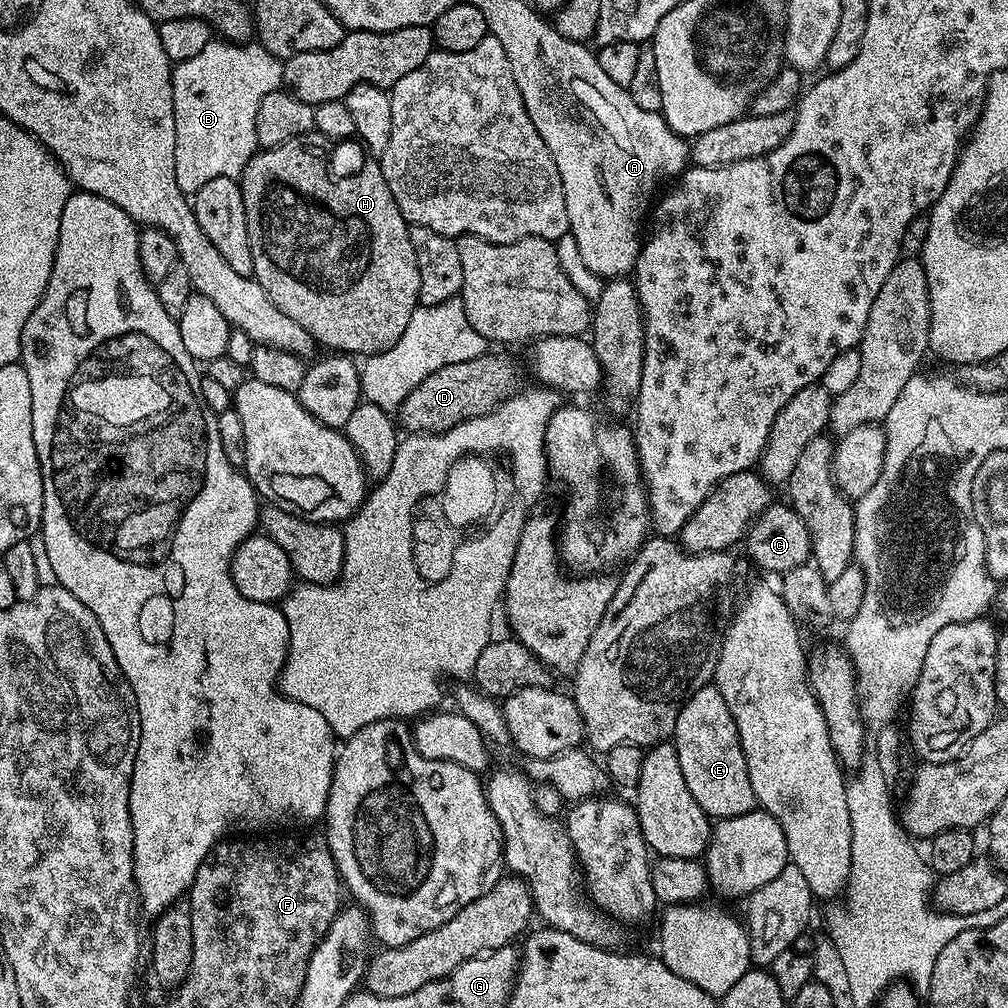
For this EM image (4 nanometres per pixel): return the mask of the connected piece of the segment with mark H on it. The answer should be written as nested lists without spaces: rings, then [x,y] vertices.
[[[319,134],[299,136],[290,142],[282,142],[273,148],[260,148],[255,151],[249,164],[241,173],[238,183],[242,190],[242,202],[246,206],[246,230],[250,238],[250,254],[254,258],[252,276],[266,290],[270,302],[286,314],[286,318],[294,318],[302,330],[306,330],[316,339],[317,345],[324,344],[336,354],[351,354],[356,358],[377,356],[380,352],[390,350],[402,338],[406,325],[410,322],[410,314],[420,304],[420,275],[418,274],[418,258],[414,254],[414,246],[410,243],[410,225],[402,214],[394,194],[390,194],[390,186],[386,186],[386,178],[380,169],[380,161],[373,153],[355,139],[334,141],[327,140]]]

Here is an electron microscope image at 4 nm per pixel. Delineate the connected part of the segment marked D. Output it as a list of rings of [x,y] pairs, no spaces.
[[[489,350],[478,358],[454,362],[450,366],[442,366],[442,370],[434,370],[430,378],[420,382],[400,403],[399,427],[408,434],[445,432],[470,418],[493,412],[502,401],[517,395],[521,391],[520,368],[514,357],[504,353],[507,351],[496,351],[500,352]]]

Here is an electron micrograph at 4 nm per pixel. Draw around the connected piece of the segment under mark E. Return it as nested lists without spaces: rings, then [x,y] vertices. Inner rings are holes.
[[[699,688],[685,702],[670,740],[678,750],[678,762],[682,765],[686,786],[690,794],[694,794],[694,802],[702,806],[707,816],[725,820],[757,807],[754,786],[750,786],[750,774],[738,738],[738,726],[734,726],[730,706],[726,706],[726,698],[722,698],[717,688]]]

